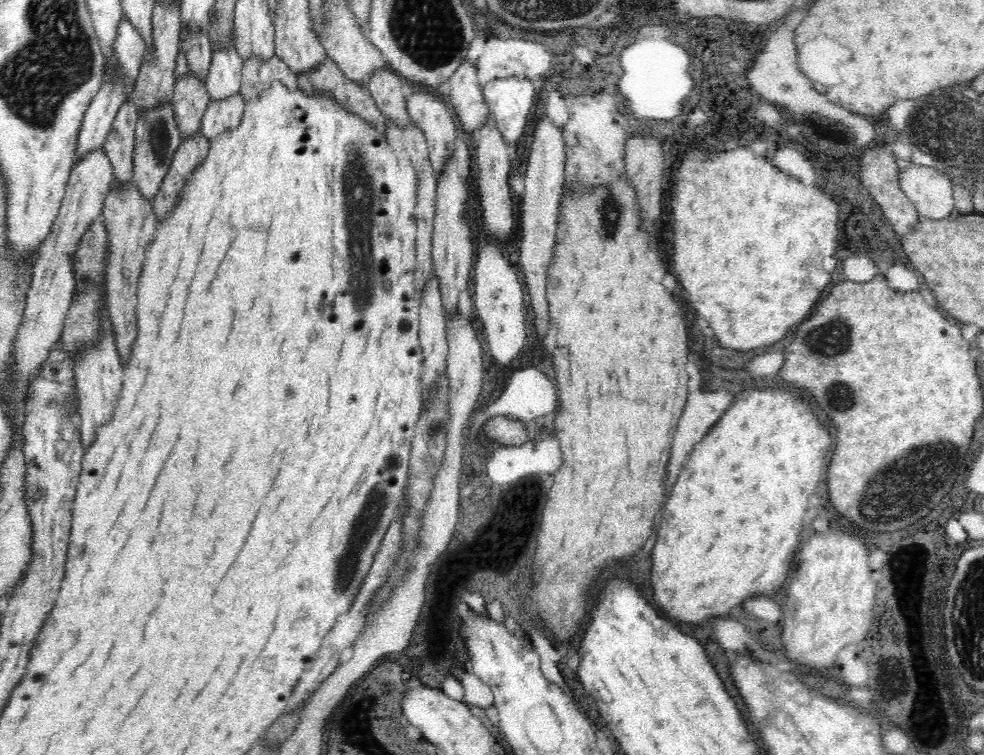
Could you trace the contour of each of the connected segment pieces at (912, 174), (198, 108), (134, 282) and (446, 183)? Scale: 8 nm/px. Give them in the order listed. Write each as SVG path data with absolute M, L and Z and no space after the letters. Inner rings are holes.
M912 164L898 170L898 179L900 189L916 207L919 216L942 220L955 214L954 185L946 172Z
M192 71L174 84L173 107L175 119L181 134L181 141L187 140L201 128L204 110L210 102L204 81L196 79Z
M115 180L112 182L110 192L104 202L101 219L105 224L109 240L105 268L105 302L111 329L115 336L115 345L121 363L124 365L130 358L132 344L138 336L137 290L144 264L144 252L146 252L146 246L152 242L159 222L153 211L152 198L144 198L133 184L133 180L126 184L115 184Z
M454 152L450 154L444 172L437 175L437 193L435 200L435 217L433 220L432 235L432 262L433 272L440 282L442 304L445 310L445 318L450 320L452 312L458 308L458 294L468 289L468 278L472 272L472 260L474 260L474 244L472 244L472 232L468 226L468 217L465 204L468 198L468 187L462 182L456 171L456 159Z

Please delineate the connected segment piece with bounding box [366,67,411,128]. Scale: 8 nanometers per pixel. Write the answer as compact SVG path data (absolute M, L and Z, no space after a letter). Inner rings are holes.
M388 67L375 73L367 82L370 96L376 101L377 109L400 128L411 122L407 111L407 100L402 94L404 80Z

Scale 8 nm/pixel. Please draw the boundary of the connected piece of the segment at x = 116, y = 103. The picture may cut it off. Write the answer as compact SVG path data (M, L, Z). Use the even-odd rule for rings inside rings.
M124 14L118 31L119 34L116 38L115 46L112 47L112 60L105 62L106 70L100 90L96 92L84 113L78 135L78 146L76 146L76 161L88 156L90 152L102 149L105 146L107 143L106 138L113 127L114 118L116 118L116 114L126 98L131 96L135 81L138 80L141 66L144 62L143 56L146 55L147 48L146 41L144 41L144 37L140 37L140 33L130 24L130 21L126 20Z

